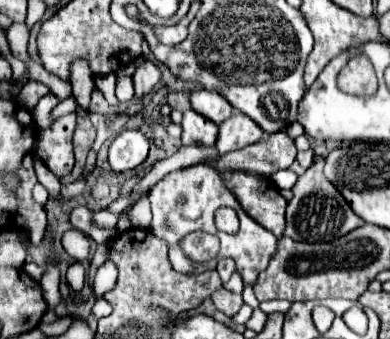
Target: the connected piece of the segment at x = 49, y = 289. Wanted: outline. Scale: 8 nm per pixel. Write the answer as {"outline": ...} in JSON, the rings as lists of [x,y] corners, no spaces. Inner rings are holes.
{"outline":[[[48,266],[46,270],[44,270],[44,276],[42,276],[42,280],[40,280],[40,286],[42,286],[42,296],[44,296],[44,300],[46,300],[46,304],[48,304],[48,308],[50,310],[54,310],[58,304],[62,304],[62,294],[60,294],[60,290],[58,290],[58,284],[60,284],[60,274],[58,274],[58,268],[54,268],[54,266]]]}

